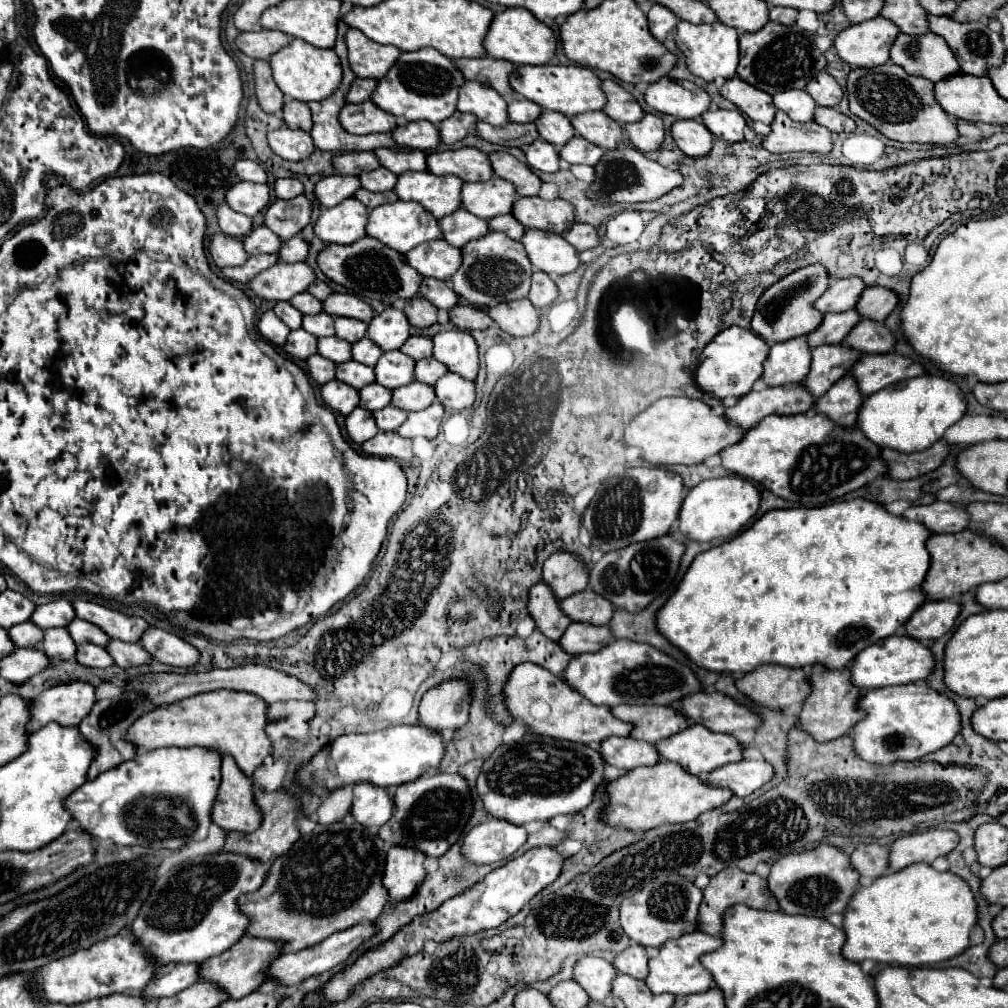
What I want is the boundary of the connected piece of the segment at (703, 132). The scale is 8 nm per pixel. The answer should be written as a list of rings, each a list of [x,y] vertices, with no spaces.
[[[675,121],[671,127],[671,137],[675,145],[687,157],[705,157],[713,147],[713,135],[701,121]]]

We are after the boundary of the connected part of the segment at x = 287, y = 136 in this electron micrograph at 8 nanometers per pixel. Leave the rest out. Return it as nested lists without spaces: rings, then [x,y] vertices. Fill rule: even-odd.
[[[287,127],[267,133],[267,143],[275,155],[287,161],[303,161],[315,151],[315,145],[309,133],[287,129]]]

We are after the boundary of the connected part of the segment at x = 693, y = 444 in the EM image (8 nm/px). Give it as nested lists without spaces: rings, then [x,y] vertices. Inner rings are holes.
[[[665,397],[655,401],[627,425],[625,445],[641,447],[643,457],[653,465],[695,465],[721,453],[721,449],[735,445],[743,435],[745,431],[739,425],[725,419],[725,415],[713,415],[711,407],[699,399]]]

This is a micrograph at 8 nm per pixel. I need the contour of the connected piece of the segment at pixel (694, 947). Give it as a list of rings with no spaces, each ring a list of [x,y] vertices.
[[[693,931],[693,933],[685,933],[679,939],[671,939],[665,941],[665,945],[659,947],[659,951],[649,959],[649,973],[647,973],[647,987],[651,993],[671,993],[671,995],[689,995],[689,993],[703,993],[711,987],[713,977],[711,973],[699,963],[699,957],[705,953],[711,953],[715,949],[719,949],[723,941],[719,937],[701,933],[701,931]]]

